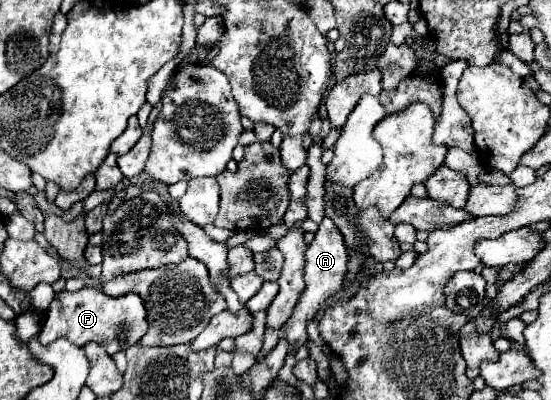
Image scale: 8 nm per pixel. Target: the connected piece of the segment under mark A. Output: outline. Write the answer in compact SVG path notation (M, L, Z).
M323 218L323 222L319 224L319 230L315 232L313 242L305 250L305 268L303 268L305 290L303 290L303 294L301 294L301 298L293 310L293 316L287 322L287 330L279 332L279 334L287 334L289 344L303 346L303 342L307 340L307 330L305 330L307 320L313 318L317 314L317 310L321 308L321 304L341 288L341 282L345 278L345 272L347 272L347 262L349 262L349 254L345 250L343 236L339 234L337 226L331 222L331 218Z

